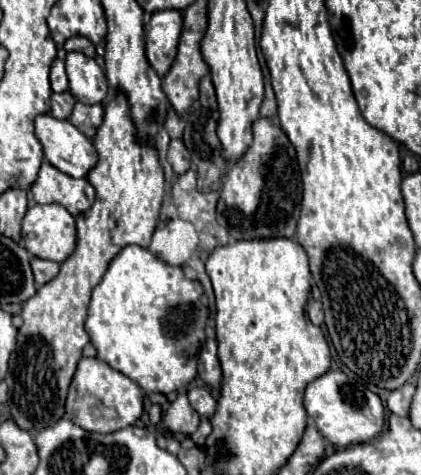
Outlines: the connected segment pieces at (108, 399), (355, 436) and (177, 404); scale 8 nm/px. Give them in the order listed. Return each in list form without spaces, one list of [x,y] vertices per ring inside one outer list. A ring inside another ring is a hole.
[[[96,357],[80,359],[66,399],[66,417],[74,425],[92,433],[114,433],[118,429],[134,425],[142,411],[144,395],[142,389],[132,379],[128,379],[124,373],[112,369],[110,365]]]
[[[328,371],[314,379],[306,387],[304,407],[314,419],[320,433],[336,447],[348,447],[352,443],[364,443],[374,439],[384,425],[384,407],[376,393],[366,389],[362,383],[350,379],[344,371]]]
[[[180,391],[178,399],[174,403],[170,403],[168,411],[162,417],[164,425],[172,431],[172,433],[182,433],[182,435],[192,435],[198,429],[200,423],[200,415],[192,409],[186,391]]]

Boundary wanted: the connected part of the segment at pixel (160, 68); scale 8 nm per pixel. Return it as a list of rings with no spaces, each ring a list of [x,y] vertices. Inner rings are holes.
[[[176,9],[156,11],[156,13],[152,13],[152,19],[144,27],[144,31],[146,31],[146,57],[148,57],[150,65],[156,69],[156,73],[160,77],[164,77],[168,73],[172,61],[176,59],[176,47],[178,47],[178,39],[182,33],[182,12]]]

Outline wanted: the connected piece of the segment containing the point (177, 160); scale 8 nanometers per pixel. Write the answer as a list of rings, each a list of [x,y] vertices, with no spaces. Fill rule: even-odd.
[[[180,139],[170,141],[166,159],[172,165],[174,173],[178,173],[178,175],[182,175],[182,173],[186,173],[190,169],[190,153],[188,153],[188,149],[184,147],[184,143]]]

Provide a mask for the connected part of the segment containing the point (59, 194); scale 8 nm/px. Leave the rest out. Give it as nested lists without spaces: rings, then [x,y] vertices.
[[[48,161],[42,163],[30,193],[36,203],[58,203],[74,217],[88,211],[96,201],[94,189],[86,179],[74,179],[66,173],[60,173]]]

